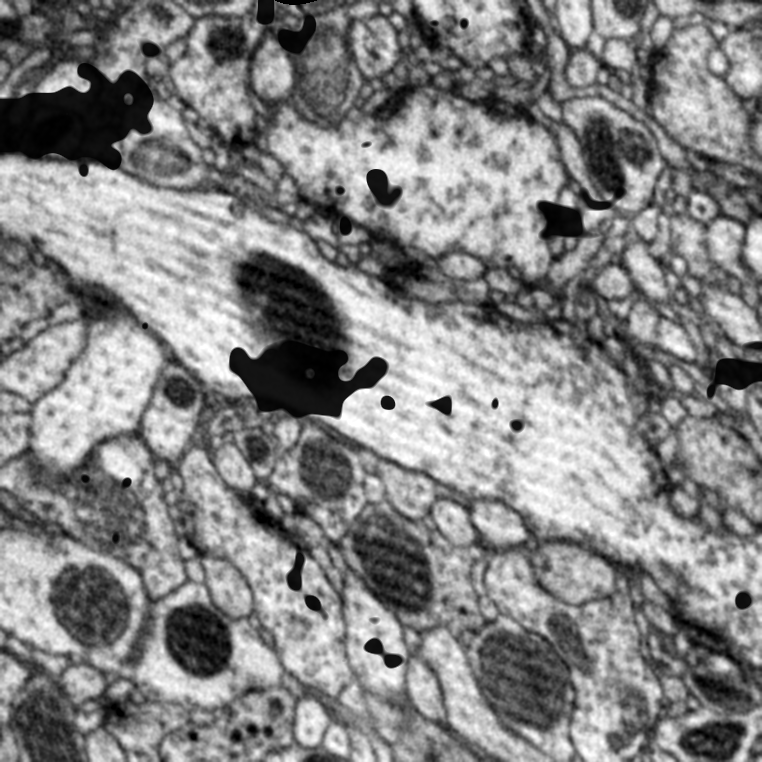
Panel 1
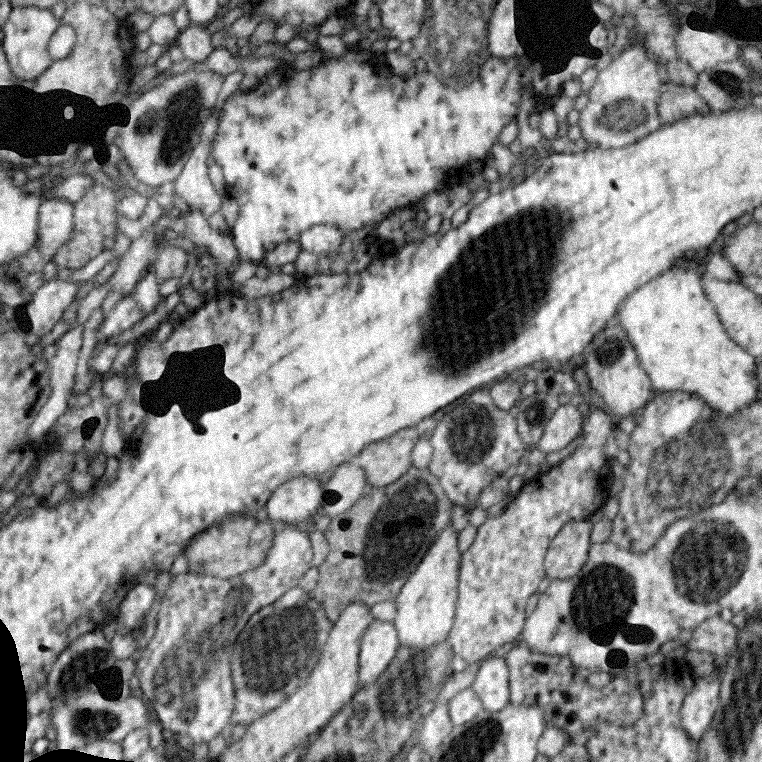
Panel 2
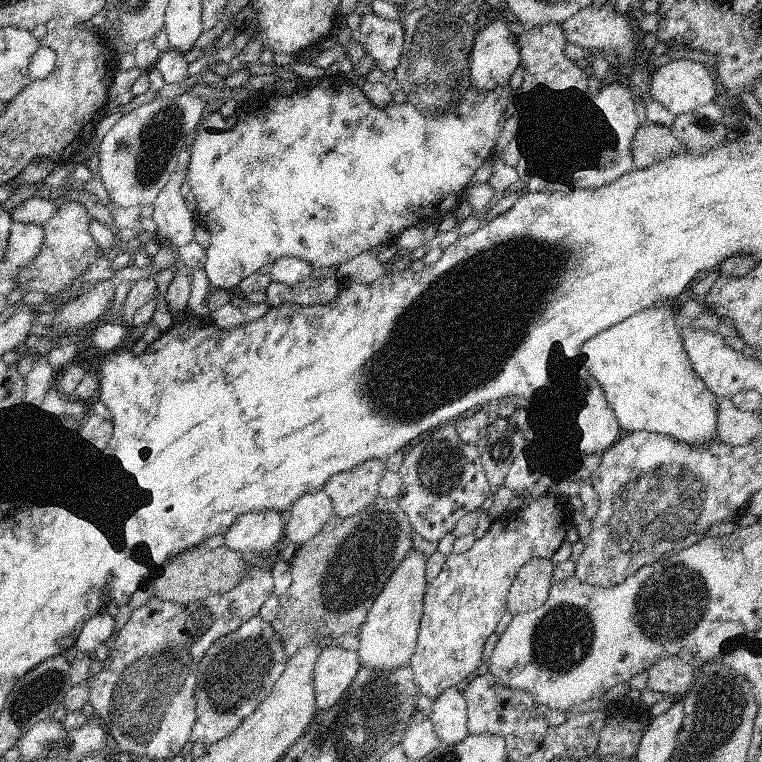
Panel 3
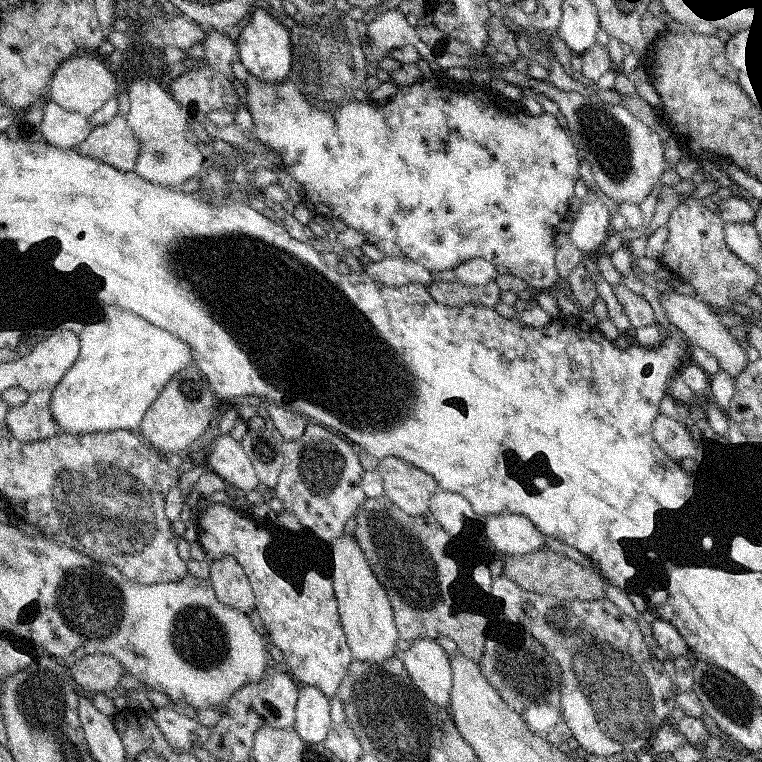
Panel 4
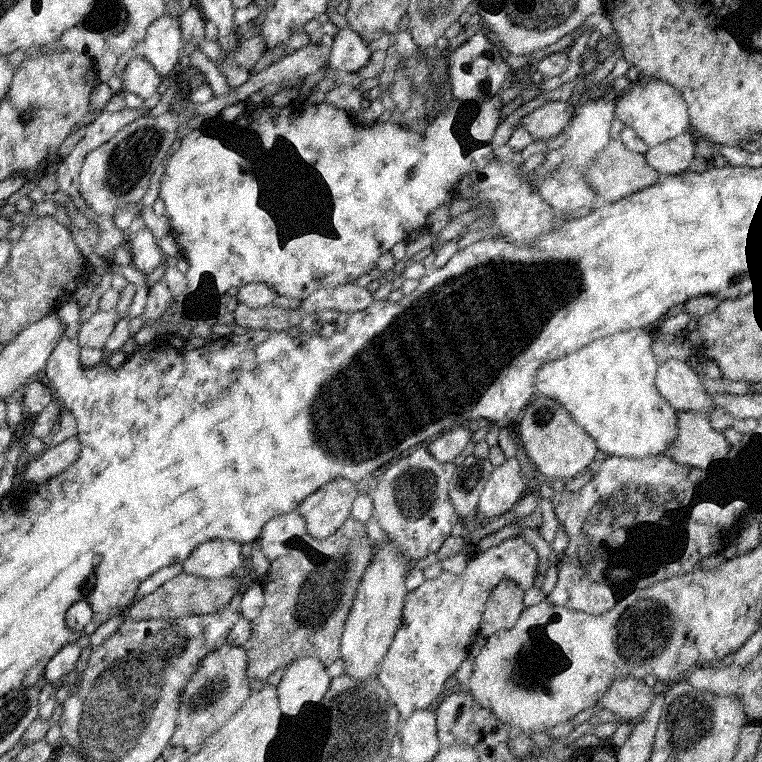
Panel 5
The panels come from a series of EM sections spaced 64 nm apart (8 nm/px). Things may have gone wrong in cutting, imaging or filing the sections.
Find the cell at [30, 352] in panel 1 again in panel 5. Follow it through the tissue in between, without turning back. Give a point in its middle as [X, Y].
[678, 384]

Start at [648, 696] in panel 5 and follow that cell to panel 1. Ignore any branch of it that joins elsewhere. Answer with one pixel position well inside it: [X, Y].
[81, 682]

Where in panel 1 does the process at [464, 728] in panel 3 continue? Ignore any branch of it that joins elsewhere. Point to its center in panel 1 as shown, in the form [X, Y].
[310, 718]

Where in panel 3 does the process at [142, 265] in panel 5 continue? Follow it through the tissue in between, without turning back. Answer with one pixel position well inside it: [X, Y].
[176, 224]

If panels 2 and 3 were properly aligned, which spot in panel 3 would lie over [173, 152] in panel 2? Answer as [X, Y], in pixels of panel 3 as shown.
[150, 176]

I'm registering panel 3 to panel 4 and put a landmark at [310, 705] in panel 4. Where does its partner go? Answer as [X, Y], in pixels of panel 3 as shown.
[451, 705]

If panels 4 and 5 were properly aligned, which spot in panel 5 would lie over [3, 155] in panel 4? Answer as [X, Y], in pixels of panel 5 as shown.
[737, 185]

